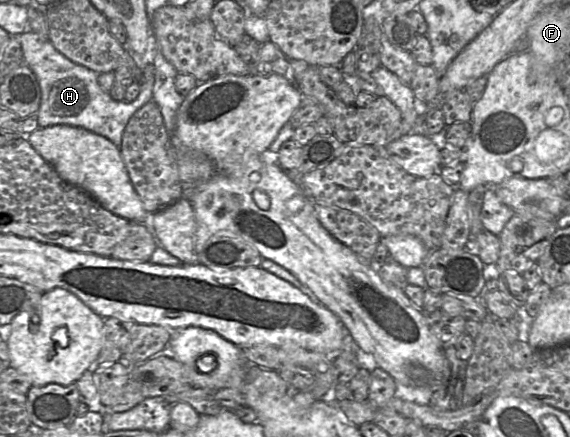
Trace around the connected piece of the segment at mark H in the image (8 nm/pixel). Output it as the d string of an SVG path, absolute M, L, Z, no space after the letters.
M150 23L150 35L149 35L148 40L147 40L146 54L145 55L138 55L136 53L130 52L131 57L136 62L137 66L142 70L140 93L139 93L138 97L132 102L125 102L125 101L118 102L118 101L113 100L111 98L111 96L109 95L109 93L104 91L101 88L101 86L99 85L98 73L96 73L96 72L94 72L94 71L92 71L92 70L90 70L90 69L88 69L82 65L79 65L79 64L76 64L76 63L70 61L64 55L62 55L59 51L57 51L49 40L45 41L45 40L40 39L40 37L36 33L34 33L32 31L25 31L24 33L22 33L18 36L18 41L20 42L21 49L23 52L24 64L26 64L32 70L32 72L35 74L37 81L39 83L39 86L41 88L40 106L39 106L38 112L36 114L37 119L38 119L38 126L40 128L45 128L45 127L49 127L49 126L53 126L53 125L70 125L73 127L83 128L83 129L88 130L92 133L95 133L97 135L100 135L100 136L107 138L109 141L111 141L115 146L117 146L119 148L121 145L121 140L122 140L124 129L125 129L128 121L132 117L132 115L134 115L134 113L137 110L139 110L142 106L147 104L153 98L153 86L154 86L154 82L155 82L155 69L154 69L153 61L154 61L154 57L157 53L157 50L159 50L159 47L158 47L158 42L156 40L156 37L153 33L153 30L151 29L151 23Z

